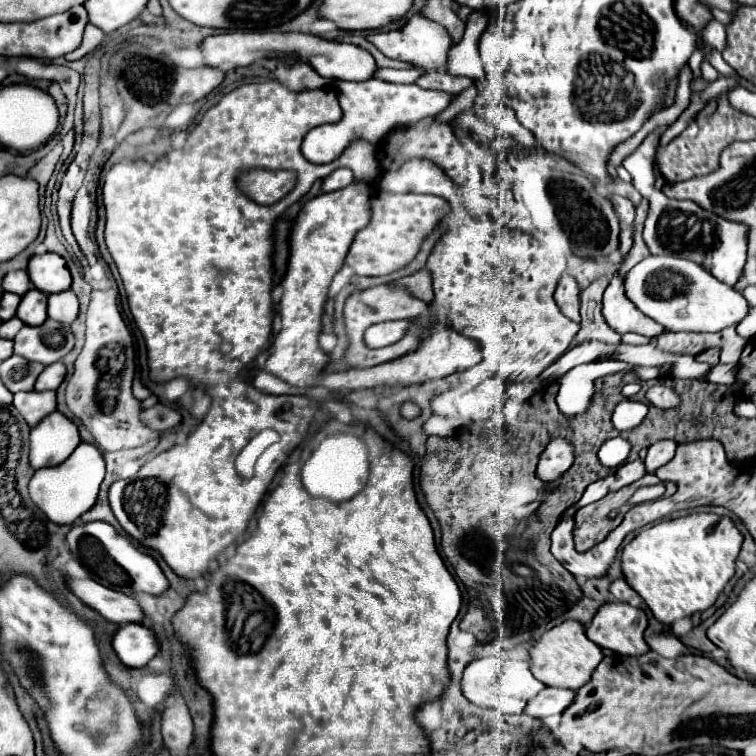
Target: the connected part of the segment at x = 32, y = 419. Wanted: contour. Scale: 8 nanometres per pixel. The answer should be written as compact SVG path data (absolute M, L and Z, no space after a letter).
M28 391L14 395L14 407L30 427L38 425L46 415L56 411L56 391Z

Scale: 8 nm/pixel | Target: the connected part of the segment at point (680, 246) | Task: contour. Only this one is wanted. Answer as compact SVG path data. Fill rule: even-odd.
M664 129L648 135L642 141L642 145L622 161L624 169L632 175L634 187L650 205L644 223L644 241L652 255L678 255L692 259L700 263L716 279L732 287L738 283L738 277L742 277L742 267L746 265L746 225L738 225L716 213L710 213L694 205L694 201L670 199L660 189L654 189L654 181L650 179L650 163L656 151L656 139L662 133Z

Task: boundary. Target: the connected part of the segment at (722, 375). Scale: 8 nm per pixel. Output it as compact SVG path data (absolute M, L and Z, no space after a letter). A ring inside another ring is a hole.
M718 363L716 367L712 367L708 381L720 383L720 385L734 385L736 373L738 373L738 365Z

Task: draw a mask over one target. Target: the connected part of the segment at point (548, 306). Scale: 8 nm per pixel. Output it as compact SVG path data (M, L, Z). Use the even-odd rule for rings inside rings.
M474 219L450 227L438 239L428 257L428 269L432 273L434 287L432 303L410 297L404 289L394 289L391 284L354 292L345 302L343 311L348 335L344 361L350 367L372 367L396 359L402 353L412 351L418 345L420 333L432 321L438 321L444 315L444 319L450 321L458 333L474 339L484 335L484 325L502 325L502 343L512 343L512 347L504 347L504 353L508 351L516 355L514 351L518 351L518 375L508 377L512 381L536 379L556 357L568 349L572 337L578 331L578 323L564 317L554 301L558 277L562 277L560 257L554 259L548 253L542 257L544 253L538 243L534 245L534 239L526 241L526 245L494 245L498 237L502 237L506 243L522 241L520 231L506 229L494 219ZM389 320L411 320L410 329L398 343L382 349L366 347L362 337L364 331L374 323Z

